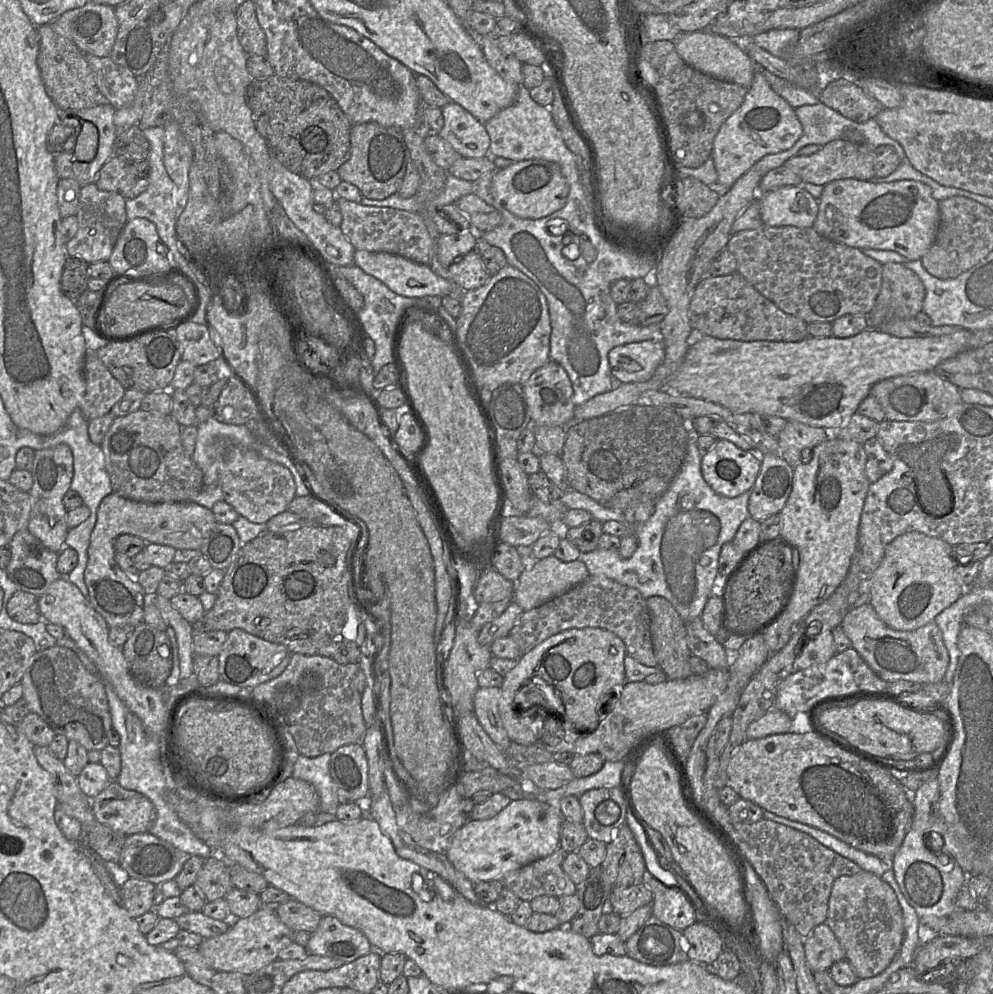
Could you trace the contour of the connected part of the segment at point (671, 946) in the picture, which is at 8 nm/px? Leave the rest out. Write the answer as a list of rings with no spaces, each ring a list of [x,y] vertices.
[[[649,917],[625,941],[626,955],[650,965],[665,966],[689,960],[682,931]]]

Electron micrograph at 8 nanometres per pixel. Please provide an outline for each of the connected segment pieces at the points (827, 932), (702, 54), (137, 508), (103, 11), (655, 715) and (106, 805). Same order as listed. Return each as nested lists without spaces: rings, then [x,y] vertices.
[[[826,923],[819,924],[809,936],[802,937],[806,962],[812,974],[827,971],[837,961],[846,959],[839,939]]]
[[[707,30],[683,33],[673,40],[680,58],[695,70],[721,81],[748,88],[754,78],[751,58],[730,38],[711,33]]]
[[[115,493],[107,495],[99,505],[88,547],[84,583],[89,602],[109,627],[136,626],[144,622],[144,600],[147,594],[136,578],[128,575],[117,564],[114,546],[117,537],[129,534],[146,543],[199,551],[216,524],[212,510],[194,502],[144,503]]]
[[[91,1],[84,6],[64,12],[49,24],[55,32],[72,40],[84,54],[93,54],[99,57],[110,55],[118,31],[115,9]]]
[[[711,669],[703,675],[692,675],[685,679],[671,680],[666,679],[658,684],[648,684],[645,681],[628,682],[626,681],[619,689],[609,692],[607,703],[610,705],[602,711],[601,720],[597,728],[591,732],[577,731],[570,721],[565,721],[558,725],[555,716],[553,720],[555,724],[549,722],[549,729],[542,726],[539,732],[539,743],[551,753],[556,752],[572,752],[574,754],[597,753],[601,755],[605,761],[619,761],[625,759],[630,748],[639,740],[645,737],[659,736],[666,737],[668,740],[668,731],[671,728],[683,724],[687,719],[694,715],[707,713],[709,708],[718,700],[724,692],[729,680],[729,669]]]
[[[110,781],[91,801],[96,820],[125,836],[149,832],[156,819],[155,808],[147,797],[139,792],[123,788],[116,781]]]

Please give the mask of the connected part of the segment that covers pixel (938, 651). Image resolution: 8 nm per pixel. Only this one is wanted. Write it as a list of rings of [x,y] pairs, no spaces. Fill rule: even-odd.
[[[867,602],[853,606],[841,626],[850,638],[852,648],[885,681],[905,680],[926,684],[943,681],[950,658],[942,633],[934,621],[914,630],[896,630],[888,626]]]

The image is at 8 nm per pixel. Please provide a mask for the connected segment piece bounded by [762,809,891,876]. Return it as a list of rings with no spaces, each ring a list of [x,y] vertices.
[[[762,809],[762,812],[764,819],[785,825],[787,827],[810,835],[823,846],[855,862],[858,866],[862,868],[862,870],[866,872],[881,876],[891,867],[891,863],[889,863],[888,861],[883,861],[875,855],[868,854],[857,848],[854,848],[851,845],[818,828],[797,821],[792,821],[784,817],[780,817],[778,815],[768,812],[765,809]]]

